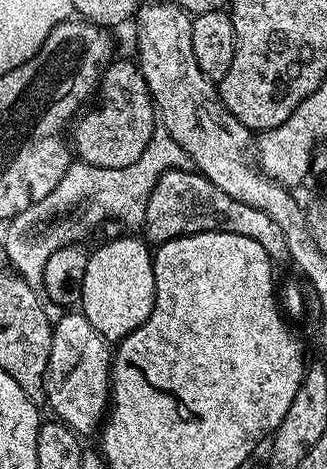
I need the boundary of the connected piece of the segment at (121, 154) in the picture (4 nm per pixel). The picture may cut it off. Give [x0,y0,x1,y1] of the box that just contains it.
[70,58,158,172]

